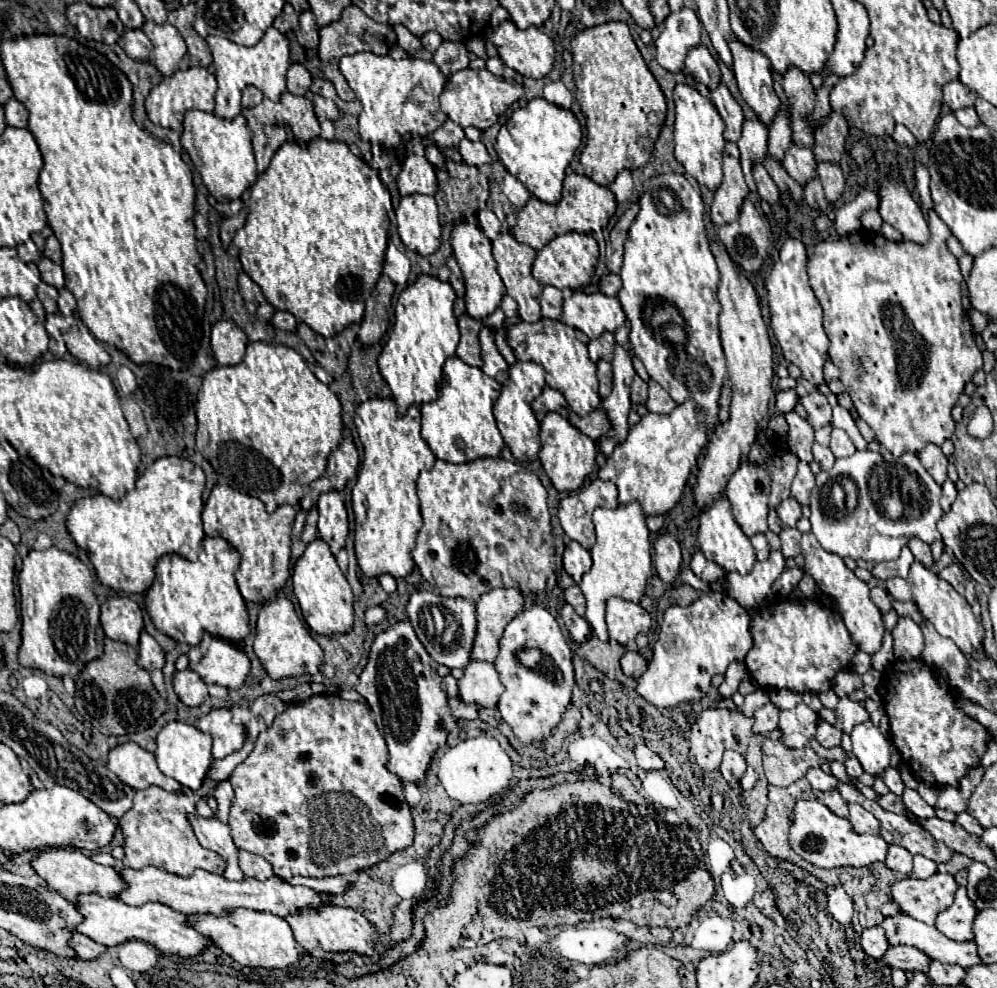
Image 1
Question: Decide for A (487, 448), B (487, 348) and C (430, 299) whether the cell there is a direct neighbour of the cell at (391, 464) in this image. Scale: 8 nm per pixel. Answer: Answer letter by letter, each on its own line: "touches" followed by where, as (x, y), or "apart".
A: touches (422, 436)
B: apart
C: touches (406, 408)

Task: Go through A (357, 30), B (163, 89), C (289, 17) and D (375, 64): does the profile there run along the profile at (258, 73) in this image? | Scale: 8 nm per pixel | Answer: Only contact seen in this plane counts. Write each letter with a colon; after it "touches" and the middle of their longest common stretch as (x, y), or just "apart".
A: apart
B: touches (215, 91)
C: touches (278, 30)
D: apart

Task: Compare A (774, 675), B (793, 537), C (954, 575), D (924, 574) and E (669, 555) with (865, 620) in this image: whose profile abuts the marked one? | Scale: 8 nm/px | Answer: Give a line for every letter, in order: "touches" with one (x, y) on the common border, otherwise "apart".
A: touches (846, 628)
B: touches (799, 543)
C: apart
D: apart
E: apart

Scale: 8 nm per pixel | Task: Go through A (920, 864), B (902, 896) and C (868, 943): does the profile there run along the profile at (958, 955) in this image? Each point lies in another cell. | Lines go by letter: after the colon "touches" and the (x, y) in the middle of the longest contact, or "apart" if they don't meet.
A: apart
B: touches (917, 919)
C: touches (884, 934)

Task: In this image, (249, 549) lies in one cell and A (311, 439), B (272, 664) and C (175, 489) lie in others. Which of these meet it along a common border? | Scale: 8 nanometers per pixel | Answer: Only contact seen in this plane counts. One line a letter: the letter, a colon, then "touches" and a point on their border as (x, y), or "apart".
A: touches (262, 501)
B: touches (272, 598)
C: touches (201, 521)

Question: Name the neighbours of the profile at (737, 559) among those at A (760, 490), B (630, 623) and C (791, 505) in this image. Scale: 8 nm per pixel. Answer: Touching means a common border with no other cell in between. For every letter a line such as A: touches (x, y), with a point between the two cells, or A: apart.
A: touches (734, 518)
B: apart
C: apart

